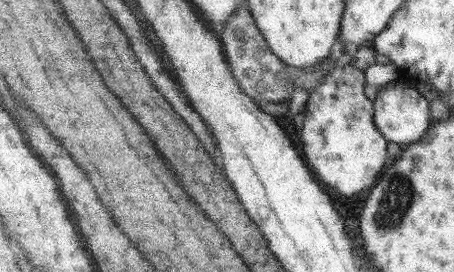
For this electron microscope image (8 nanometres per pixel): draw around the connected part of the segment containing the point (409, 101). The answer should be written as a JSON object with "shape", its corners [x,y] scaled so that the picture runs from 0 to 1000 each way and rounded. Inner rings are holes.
{"shape":[[[874,298],[850,313],[855,320],[839,331],[824,371],[826,449],[833,478],[846,493],[850,518],[870,522],[881,544],[930,518],[952,460],[947,375],[914,327],[903,298],[894,313],[874,313]]]}

